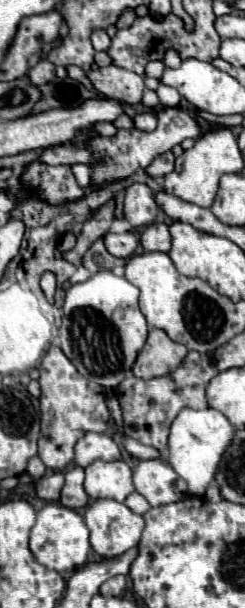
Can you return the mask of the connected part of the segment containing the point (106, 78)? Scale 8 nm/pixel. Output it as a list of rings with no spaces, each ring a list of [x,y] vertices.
[[[106,66],[106,68],[96,68],[88,72],[88,78],[96,92],[104,94],[106,98],[114,98],[126,104],[136,104],[142,100],[144,92],[144,82],[138,74],[124,70],[120,66]]]

